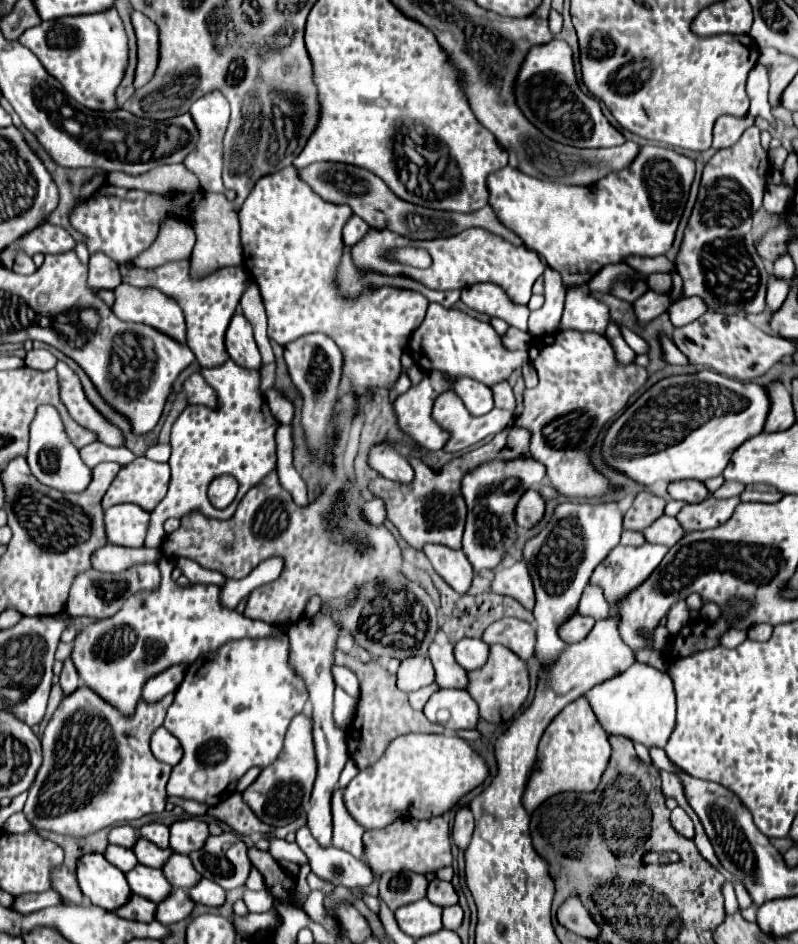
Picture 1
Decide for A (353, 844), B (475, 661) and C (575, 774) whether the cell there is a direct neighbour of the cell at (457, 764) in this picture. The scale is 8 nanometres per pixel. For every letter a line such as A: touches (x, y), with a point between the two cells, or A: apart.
A: touches (350, 814)
B: apart
C: apart

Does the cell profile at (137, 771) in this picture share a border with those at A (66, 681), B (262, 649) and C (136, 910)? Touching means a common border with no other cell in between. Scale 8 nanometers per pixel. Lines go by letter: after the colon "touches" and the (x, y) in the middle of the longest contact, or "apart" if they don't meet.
A: touches (73, 691)
B: touches (167, 709)
C: apart

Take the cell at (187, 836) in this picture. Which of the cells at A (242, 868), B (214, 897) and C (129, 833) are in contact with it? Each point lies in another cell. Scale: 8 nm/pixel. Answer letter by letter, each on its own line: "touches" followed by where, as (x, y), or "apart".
A: touches (201, 847)
B: apart
C: apart

